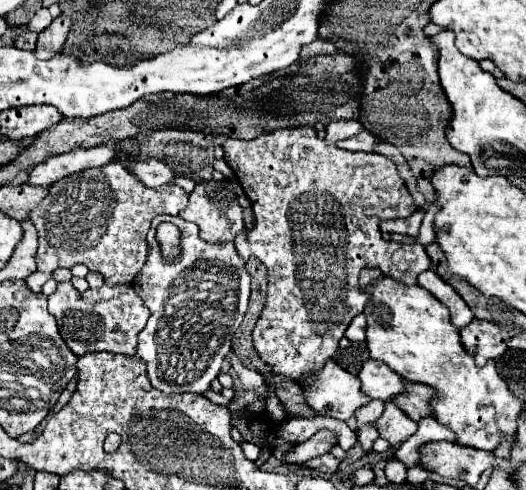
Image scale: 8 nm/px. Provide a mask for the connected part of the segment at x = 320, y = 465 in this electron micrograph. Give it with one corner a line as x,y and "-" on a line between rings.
323,454
323,456
315,458
315,460
307,460
307,464
303,464
303,466
311,468
311,470
317,470
321,474
335,474
339,464
341,464
341,460
335,458
333,454

